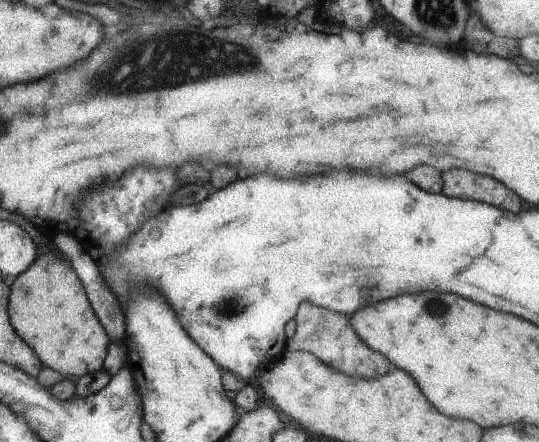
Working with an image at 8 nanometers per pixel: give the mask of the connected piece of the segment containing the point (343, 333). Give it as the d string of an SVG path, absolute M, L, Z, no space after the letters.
M303 301L303 307L298 307L294 321L296 331L294 337L286 341L286 352L302 350L314 354L322 363L355 378L377 378L389 372L389 361L386 357L366 347L351 328L349 317L344 314Z

